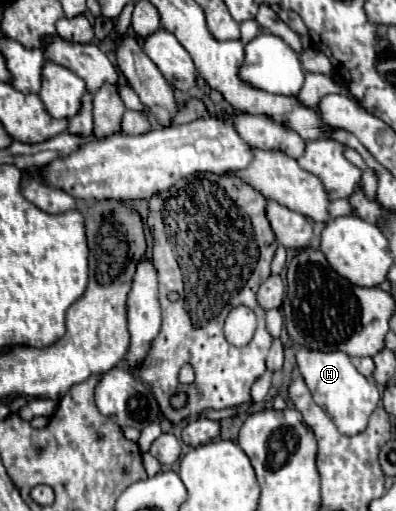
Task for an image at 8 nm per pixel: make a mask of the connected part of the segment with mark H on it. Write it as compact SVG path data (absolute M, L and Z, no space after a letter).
M298 349L296 361L300 373L314 397L314 401L332 417L334 425L342 435L358 435L368 427L368 419L376 405L380 403L380 393L374 383L370 383L358 369L352 365L350 357L342 351L322 353L322 351L308 351Z

